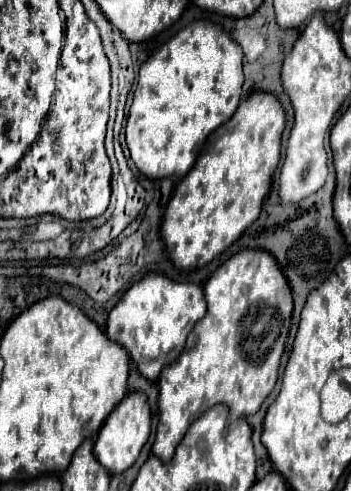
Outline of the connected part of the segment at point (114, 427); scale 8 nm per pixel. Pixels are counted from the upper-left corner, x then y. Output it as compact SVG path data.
M128 392L126 398L104 420L104 426L100 428L94 442L94 456L110 474L120 474L136 462L142 446L148 442L148 436L150 436L150 408L146 396L142 392Z

